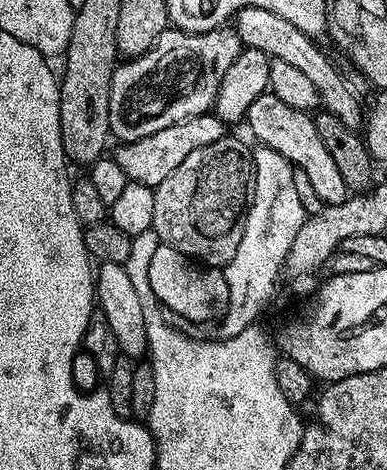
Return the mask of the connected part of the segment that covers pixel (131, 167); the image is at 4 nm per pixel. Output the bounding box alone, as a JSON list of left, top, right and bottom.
[113,112,229,188]

